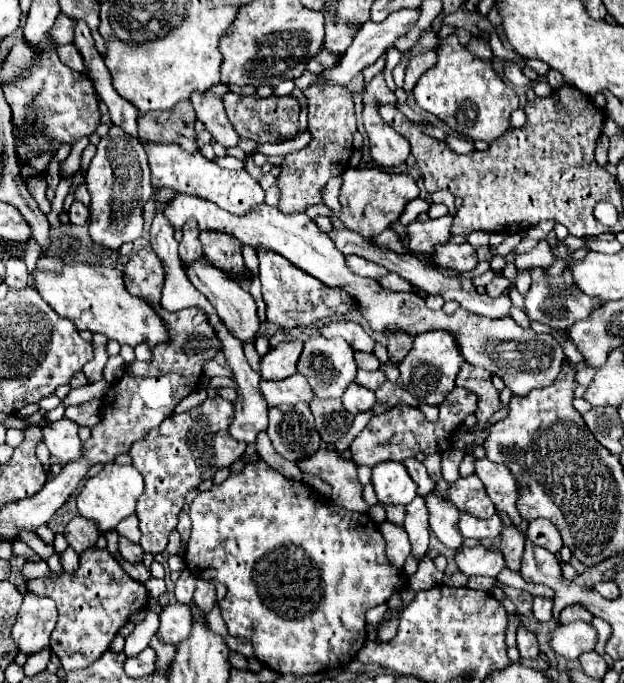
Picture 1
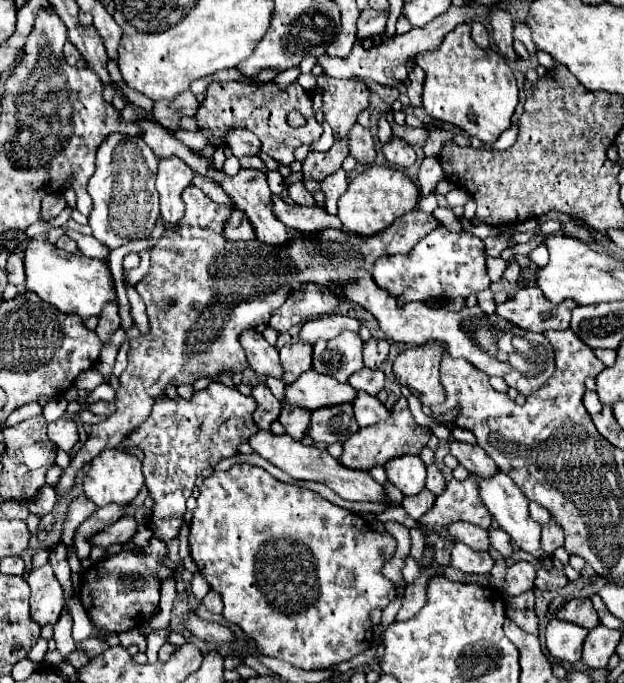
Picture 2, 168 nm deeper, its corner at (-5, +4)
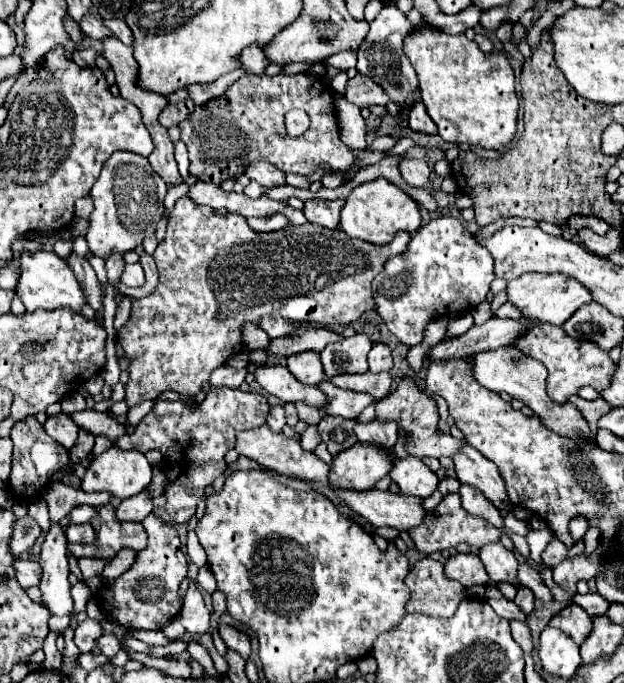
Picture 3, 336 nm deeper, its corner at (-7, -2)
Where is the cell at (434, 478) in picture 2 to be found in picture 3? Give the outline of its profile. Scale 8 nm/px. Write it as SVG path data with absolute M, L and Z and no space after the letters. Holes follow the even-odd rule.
M445 478L445 480L439 482L439 488L437 490L443 496L447 496L447 494L453 494L453 492L459 492L459 488L461 488L461 482L457 478Z

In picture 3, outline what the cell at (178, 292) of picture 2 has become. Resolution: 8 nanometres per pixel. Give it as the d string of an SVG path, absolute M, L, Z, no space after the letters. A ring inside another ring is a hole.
M187 196L179 198L175 202L175 208L169 216L169 224L167 224L167 234L165 238L157 244L157 250L153 254L155 262L157 262L157 270L159 270L159 284L157 288L139 300L133 300L133 312L129 316L129 320L125 322L125 326L119 330L119 342L125 350L125 354L131 358L131 368L129 368L129 384L127 388L127 396L125 402L127 404L139 404L143 400L155 400L161 392L165 390L173 390L177 394L181 394L183 398L193 396L201 390L201 386L205 382L209 382L209 374L227 362L229 356L235 354L235 348L241 348L241 324L243 322L259 322L261 316L277 312L279 316L283 316L289 322L297 322L297 324L307 324L307 322L315 322L319 326L327 326L327 324L351 324L355 322L363 312L373 310L375 302L371 296L371 282L373 278L383 270L383 264L397 256L403 254L403 250L407 250L411 236L407 232L395 234L395 238L387 244L387 246L373 246L367 242L361 242L357 238L349 238L347 234L343 234L343 230L327 230L323 226L315 226L311 222L303 224L303 226L285 226L283 230L275 230L275 232L267 232L267 234L259 234L255 230L251 230L247 226L247 220L241 214L225 214L225 216L217 216L213 214L211 208L207 206L197 206L195 202L191 202Z

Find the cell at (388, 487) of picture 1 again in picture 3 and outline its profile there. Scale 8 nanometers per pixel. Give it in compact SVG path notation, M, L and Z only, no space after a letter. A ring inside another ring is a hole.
M413 456L397 460L389 476L393 478L393 482L399 484L403 494L419 496L419 498L429 498L439 484L437 474L423 460Z

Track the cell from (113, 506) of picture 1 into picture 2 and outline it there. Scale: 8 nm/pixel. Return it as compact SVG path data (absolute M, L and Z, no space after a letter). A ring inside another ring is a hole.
M103 450L93 462L91 470L83 478L83 490L85 496L95 504L95 506L107 506L107 504L117 504L117 506L127 506L137 492L145 486L145 476L141 472L141 462L125 454L121 450Z

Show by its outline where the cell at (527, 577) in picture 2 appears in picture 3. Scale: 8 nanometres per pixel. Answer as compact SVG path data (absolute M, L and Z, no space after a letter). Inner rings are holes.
M521 586L521 590L517 590L517 596L515 596L515 604L519 606L519 610L523 614L531 614L535 610L535 596L531 594L531 590L527 590L525 586Z

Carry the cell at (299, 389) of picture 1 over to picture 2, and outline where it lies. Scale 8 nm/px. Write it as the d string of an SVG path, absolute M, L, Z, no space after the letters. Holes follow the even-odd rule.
M309 370L301 374L293 384L285 386L285 404L317 410L321 406L353 402L355 394L357 390L353 390L351 384L339 384L331 376Z

